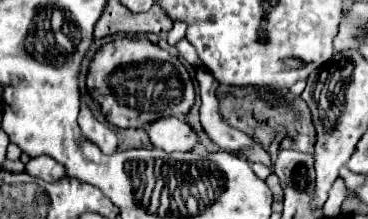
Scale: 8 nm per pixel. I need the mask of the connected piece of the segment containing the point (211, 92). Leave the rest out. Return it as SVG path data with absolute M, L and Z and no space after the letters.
M197 68L197 82L201 88L201 124L209 138L221 148L239 152L243 146L249 146L253 140L241 132L231 128L221 112L219 112L219 98L217 98L217 86L219 82L207 72L207 68Z

